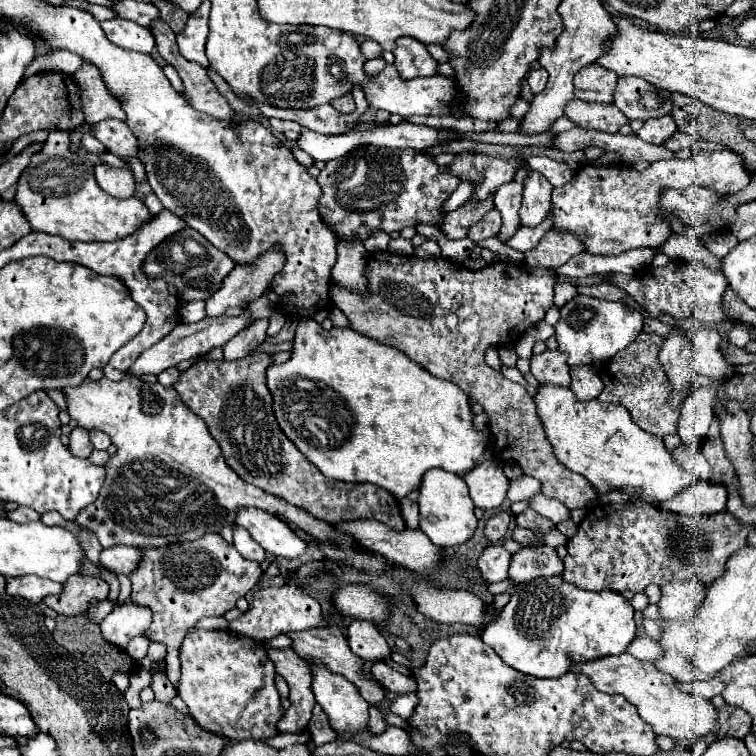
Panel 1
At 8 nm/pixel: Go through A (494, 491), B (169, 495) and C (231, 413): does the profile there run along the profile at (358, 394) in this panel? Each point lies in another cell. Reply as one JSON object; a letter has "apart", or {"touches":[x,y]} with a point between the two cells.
{"A":{"touches":[477,466]},"B":"apart","C":{"touches":[306,456]}}

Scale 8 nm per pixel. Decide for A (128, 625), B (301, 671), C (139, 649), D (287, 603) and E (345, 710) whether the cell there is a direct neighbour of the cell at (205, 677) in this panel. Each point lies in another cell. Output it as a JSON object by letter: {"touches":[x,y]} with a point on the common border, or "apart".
{"A":"apart","B":{"touches":[269,658]},"C":"apart","D":{"touches":[245,636]},"E":"apart"}

